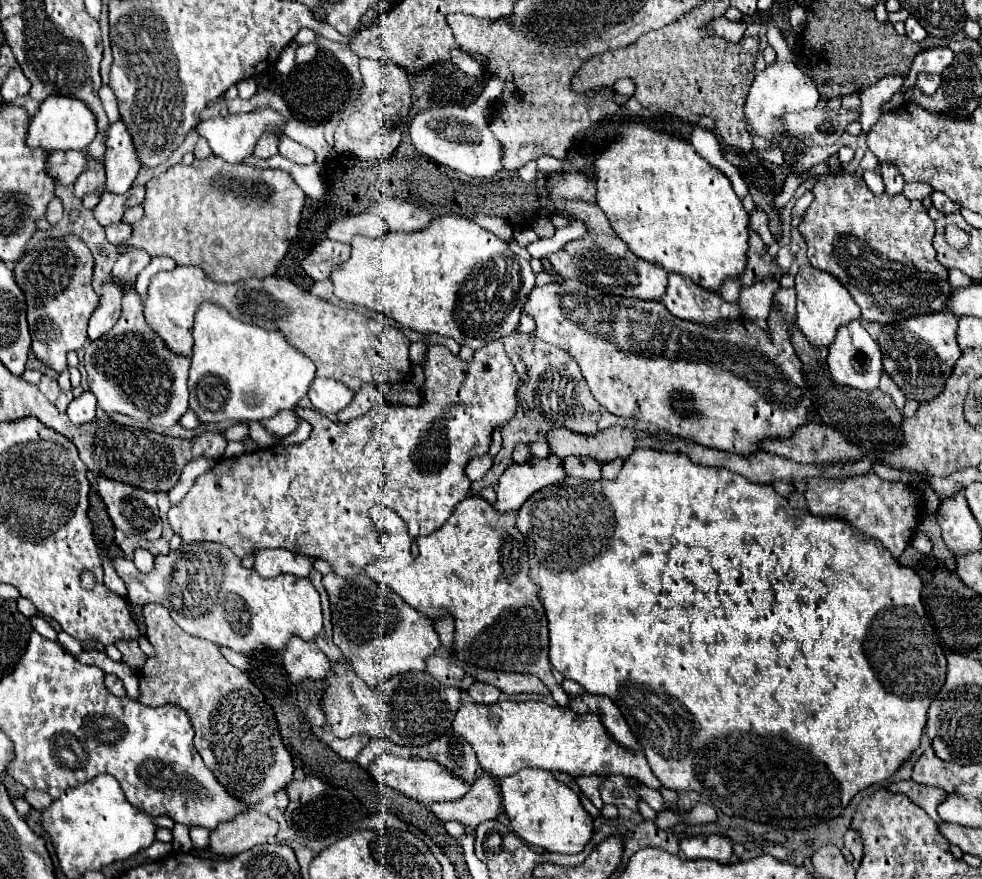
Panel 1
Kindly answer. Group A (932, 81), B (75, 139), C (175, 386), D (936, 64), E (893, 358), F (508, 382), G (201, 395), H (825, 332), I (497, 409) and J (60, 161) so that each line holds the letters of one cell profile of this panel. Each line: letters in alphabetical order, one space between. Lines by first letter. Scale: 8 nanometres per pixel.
A
B
C
D
E
F I
G
H
J

